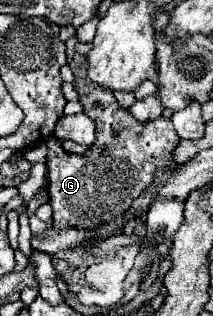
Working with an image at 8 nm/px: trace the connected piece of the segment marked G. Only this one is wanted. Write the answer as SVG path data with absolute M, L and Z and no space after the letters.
M70 37L66 41L68 65L76 75L74 85L80 93L84 113L96 121L96 141L94 147L84 155L66 153L58 143L48 143L48 195L54 209L54 229L94 229L124 213L132 205L132 201L152 183L154 173L164 167L162 163L174 163L174 149L180 143L180 137L176 137L170 119L158 117L154 121L140 123L132 117L130 111L118 105L112 91L94 87L94 83L90 83L86 75L86 57L76 53L78 43L78 37Z

